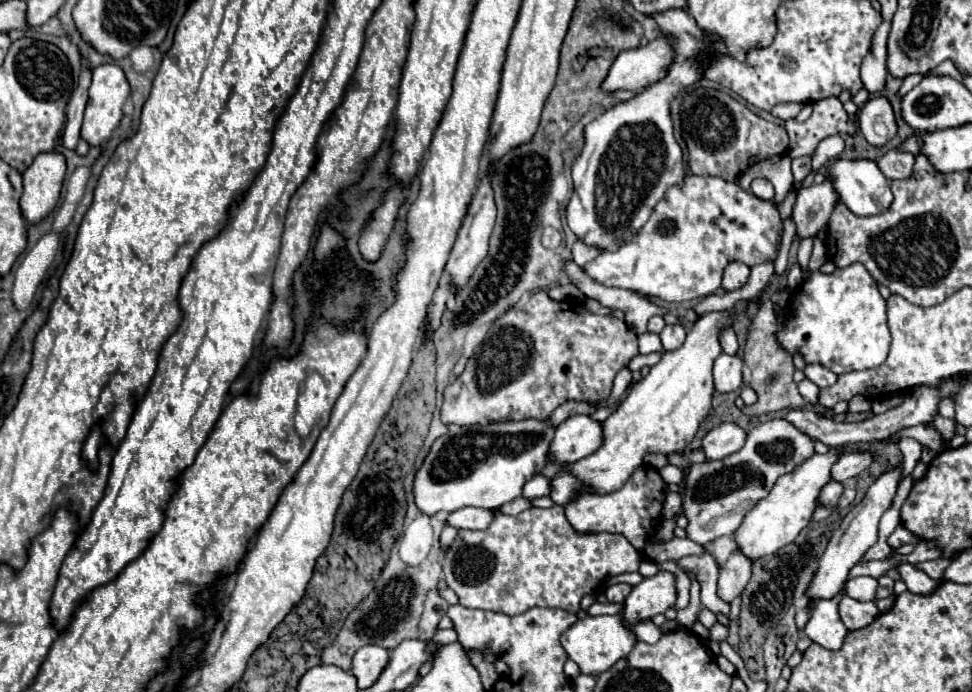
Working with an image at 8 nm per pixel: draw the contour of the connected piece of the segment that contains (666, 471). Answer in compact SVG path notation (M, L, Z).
M672 464L664 466L664 468L660 470L660 476L662 476L662 480L664 480L666 484L680 484L680 482L682 482L682 478L684 478L682 470L680 470L680 468L676 468L676 466L672 466Z

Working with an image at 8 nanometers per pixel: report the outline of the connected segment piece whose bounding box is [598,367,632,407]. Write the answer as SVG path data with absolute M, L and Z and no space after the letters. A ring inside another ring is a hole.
M628 367L620 370L614 379L612 393L606 400L602 400L598 403L599 407L617 406L619 404L621 396L631 385L631 382L632 372L628 369Z

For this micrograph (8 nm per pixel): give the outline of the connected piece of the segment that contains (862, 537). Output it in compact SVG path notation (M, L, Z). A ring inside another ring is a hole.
M896 468L896 470L892 470L892 472L882 474L882 476L868 488L864 500L862 500L858 506L854 506L854 508L846 514L846 518L842 520L840 528L834 532L834 536L832 536L832 540L830 540L826 552L822 554L822 558L820 558L820 562L818 562L818 570L816 570L812 582L810 582L808 590L806 590L808 596L810 596L810 600L818 602L818 600L830 600L830 598L838 596L840 590L844 588L844 582L848 580L850 568L862 560L862 556L866 554L866 550L868 550L870 546L876 544L876 540L878 540L878 522L880 522L882 514L888 510L888 506L890 506L894 494L896 494L896 490L898 490L898 484L900 484L900 470L902 470L902 468Z

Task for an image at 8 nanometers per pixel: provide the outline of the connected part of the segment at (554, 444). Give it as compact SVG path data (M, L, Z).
M570 416L554 430L554 438L552 438L550 450L548 450L548 462L560 462L560 464L576 462L576 460L596 452L596 448L600 448L600 440L602 440L600 422L594 422L590 416Z

